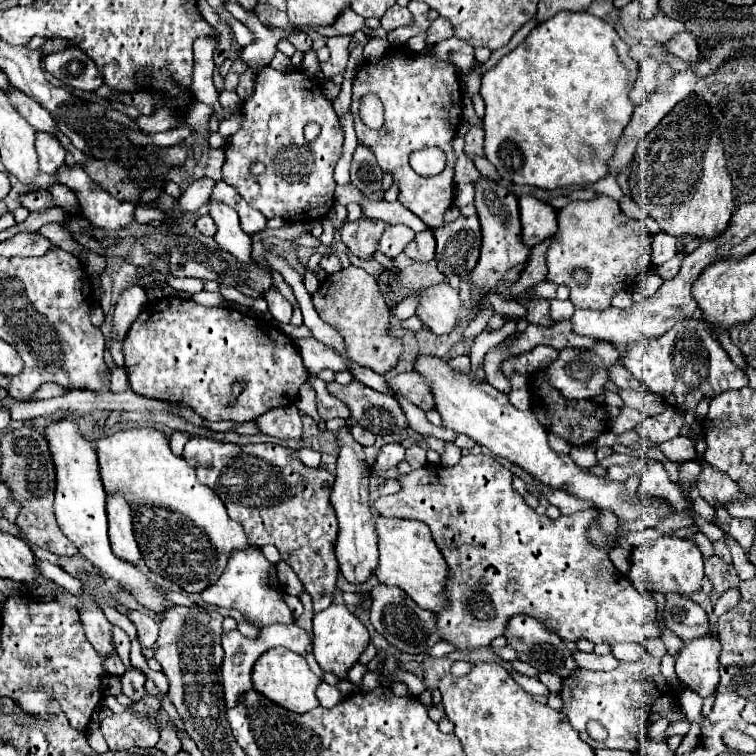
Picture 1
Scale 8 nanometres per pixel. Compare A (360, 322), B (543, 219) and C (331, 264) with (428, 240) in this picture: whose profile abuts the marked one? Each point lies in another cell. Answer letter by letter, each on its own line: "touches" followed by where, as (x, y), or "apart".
A: apart
B: apart
C: apart

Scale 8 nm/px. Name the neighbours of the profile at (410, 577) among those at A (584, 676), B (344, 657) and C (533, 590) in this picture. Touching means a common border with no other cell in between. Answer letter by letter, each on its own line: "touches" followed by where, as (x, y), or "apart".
A: apart
B: apart
C: touches (437, 549)

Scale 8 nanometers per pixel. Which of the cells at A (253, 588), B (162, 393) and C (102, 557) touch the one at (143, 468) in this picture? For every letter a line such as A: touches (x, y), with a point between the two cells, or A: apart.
A: touches (223, 570)
B: apart
C: touches (99, 473)

